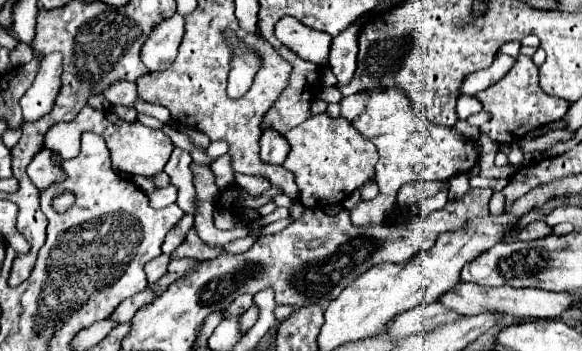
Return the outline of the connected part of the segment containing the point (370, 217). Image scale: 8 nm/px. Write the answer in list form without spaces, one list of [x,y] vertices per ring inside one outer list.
[[[400,87],[372,89],[342,97],[340,115],[350,123],[356,119],[366,121],[364,135],[374,135],[368,137],[368,141],[372,141],[380,153],[374,173],[380,193],[374,199],[360,201],[350,209],[350,219],[354,225],[376,225],[384,221],[386,215],[396,207],[396,195],[402,185],[412,181],[446,181],[454,175],[468,173],[480,157],[476,141],[464,137],[456,127],[438,125],[414,115],[412,103]]]

